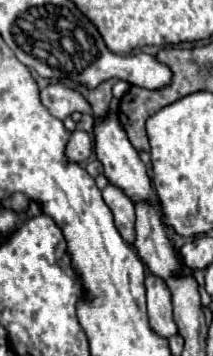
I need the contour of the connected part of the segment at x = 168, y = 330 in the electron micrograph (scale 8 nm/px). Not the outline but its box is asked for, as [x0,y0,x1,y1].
[144,276,178,338]

